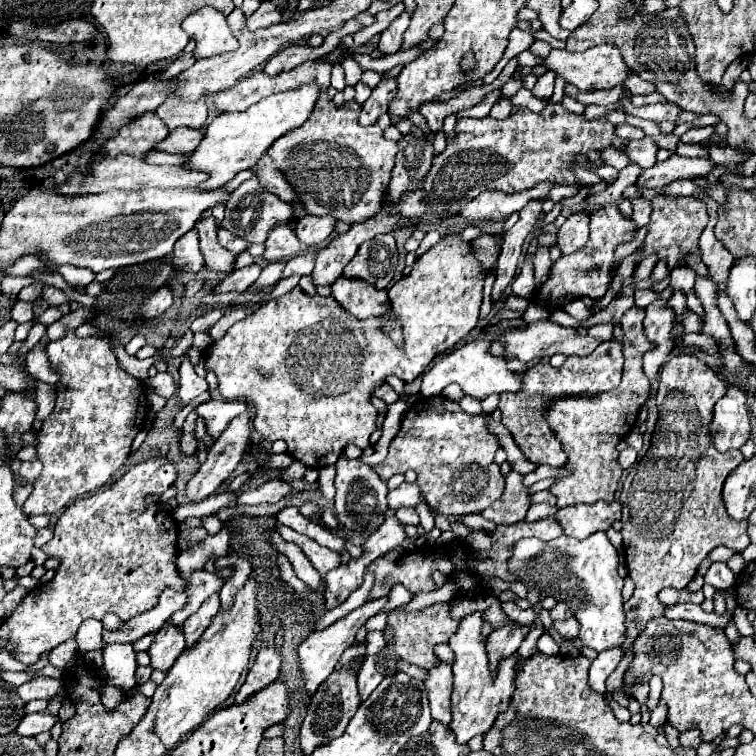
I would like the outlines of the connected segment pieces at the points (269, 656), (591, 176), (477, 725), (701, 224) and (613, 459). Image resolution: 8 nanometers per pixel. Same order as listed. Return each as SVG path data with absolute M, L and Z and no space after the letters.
M260 648L256 662L252 664L252 668L248 672L246 682L242 684L242 688L236 694L236 702L242 704L250 696L260 692L262 686L272 684L280 676L280 664L282 664L282 658L276 648Z
M576 166L574 172L576 172L576 176L580 178L582 184L598 184L598 182L603 181L598 174L594 174L594 172L590 172L590 170L584 170L584 168L580 168L580 166Z
M470 614L460 620L458 632L450 638L450 648L456 654L454 670L454 692L452 692L452 722L448 724L450 730L456 734L456 742L468 744L470 738L486 734L492 724L496 722L498 714L508 708L508 702L514 694L514 664L518 654L502 660L498 666L496 680L490 674L488 658L486 658L486 640L480 636L480 628L484 626L482 614Z
M658 194L656 198L650 200L650 204L652 204L652 214L650 214L650 224L648 224L648 234L640 246L640 254L636 256L634 266L638 266L650 254L656 254L658 260L666 260L670 270L676 266L688 266L686 264L688 254L700 256L698 238L708 224L706 204L698 198L688 198L688 196L672 198L666 194Z
M632 306L620 318L622 328L622 346L624 346L624 370L622 370L622 384L610 392L598 394L594 398L560 398L546 410L546 420L554 430L556 438L562 444L562 450L568 454L566 468L572 470L566 478L556 478L556 484L550 492L558 498L558 508L574 506L574 504L596 504L598 500L612 502L614 492L618 488L622 468L618 466L618 452L616 444L630 434L636 426L638 412L644 406L646 398L650 396L650 380L642 368L642 356L650 350L650 344L644 336L642 328L644 310Z

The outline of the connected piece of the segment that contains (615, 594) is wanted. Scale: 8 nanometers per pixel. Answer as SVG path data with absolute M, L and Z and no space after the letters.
M596 532L582 542L566 542L564 548L554 548L554 542L524 538L516 542L508 562L514 576L522 578L528 590L538 590L542 598L554 596L558 602L568 602L580 622L580 642L596 652L622 646L626 638L626 614L622 600L624 580L618 576L618 552L606 538L606 532Z

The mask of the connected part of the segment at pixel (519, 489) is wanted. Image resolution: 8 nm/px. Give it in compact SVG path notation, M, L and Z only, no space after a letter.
M516 470L506 476L504 494L482 512L486 520L492 520L494 524L518 524L526 518L532 504L532 494L528 492L528 486L522 484L522 478L524 476Z

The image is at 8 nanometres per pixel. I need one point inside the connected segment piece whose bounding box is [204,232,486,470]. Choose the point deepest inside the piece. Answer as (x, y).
(321, 403)

